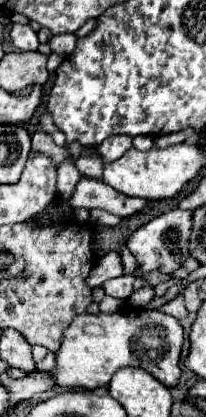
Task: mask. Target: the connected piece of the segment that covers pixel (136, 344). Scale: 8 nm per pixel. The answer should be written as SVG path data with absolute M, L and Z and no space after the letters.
M124 309L112 315L78 315L66 337L60 351L56 353L56 365L50 371L50 377L56 385L74 389L100 389L110 383L110 377L122 367L140 367L146 373L150 371L162 385L176 387L180 381L180 353L184 345L182 325L162 311L144 311L144 309Z

